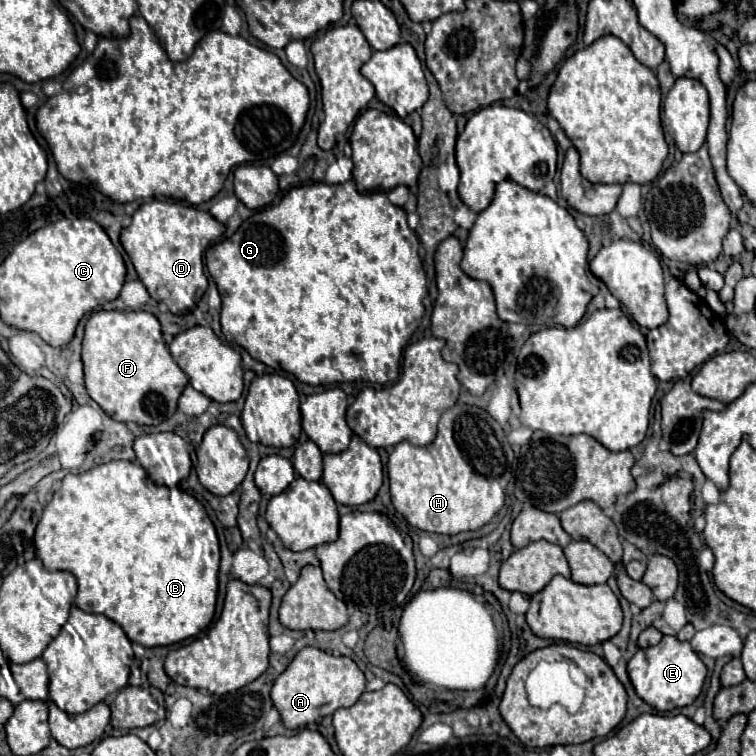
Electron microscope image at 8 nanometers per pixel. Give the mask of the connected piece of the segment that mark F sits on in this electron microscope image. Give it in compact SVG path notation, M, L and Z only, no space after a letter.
M95 311L83 337L85 387L89 397L115 421L159 425L177 411L187 375L173 361L157 317L149 311Z

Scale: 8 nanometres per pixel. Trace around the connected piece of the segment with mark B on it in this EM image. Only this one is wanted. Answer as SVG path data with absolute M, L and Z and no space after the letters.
M109 461L103 465L97 465L85 473L67 473L61 481L61 487L55 491L53 499L49 501L49 505L43 511L43 517L39 521L35 529L35 553L36 557L43 561L47 571L55 571L55 569L63 569L63 571L71 571L77 577L79 583L77 597L74 599L74 605L87 611L87 613L101 613L105 617L109 617L111 621L115 621L125 635L133 641L139 643L143 647L157 647L157 645L173 645L179 643L187 637L195 637L197 633L205 631L213 622L216 608L216 600L218 595L218 574L220 566L220 546L216 529L209 519L205 508L197 499L193 499L191 495L179 487L168 488L165 486L157 486L145 473L145 469L135 463L135 461Z

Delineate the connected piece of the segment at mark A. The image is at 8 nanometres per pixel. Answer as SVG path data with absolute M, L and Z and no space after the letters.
M317 647L301 649L289 667L275 679L271 701L287 729L299 729L315 723L325 715L333 715L339 707L351 707L365 691L365 675L349 657L335 657Z

